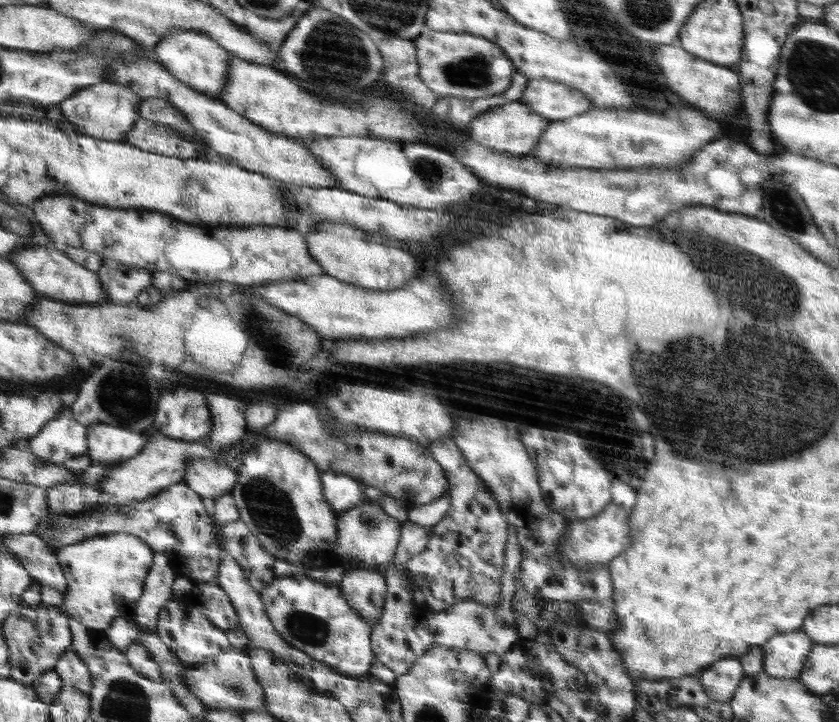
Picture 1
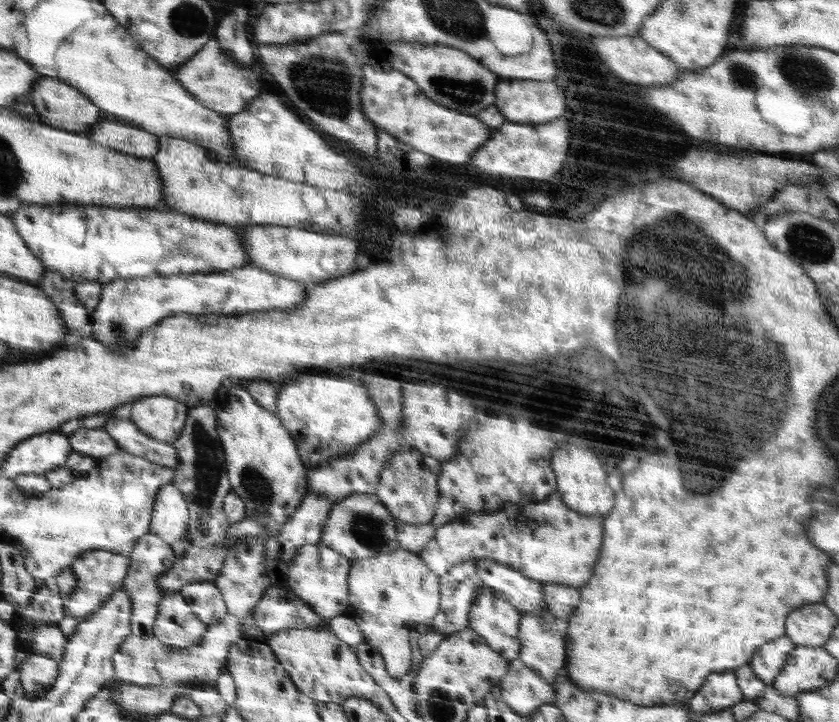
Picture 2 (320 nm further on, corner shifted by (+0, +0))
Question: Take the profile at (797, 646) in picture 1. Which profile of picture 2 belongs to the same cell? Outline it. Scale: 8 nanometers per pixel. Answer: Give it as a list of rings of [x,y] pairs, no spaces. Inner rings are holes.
[[[785,634],[763,644],[756,649],[750,660],[749,666],[752,673],[766,685],[771,685],[784,668],[788,654],[795,646],[796,644]]]

